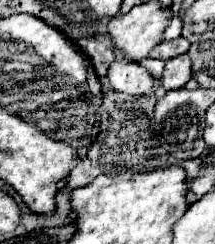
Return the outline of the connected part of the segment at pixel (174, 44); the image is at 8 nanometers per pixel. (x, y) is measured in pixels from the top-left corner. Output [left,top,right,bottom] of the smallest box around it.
[151,36,189,60]

